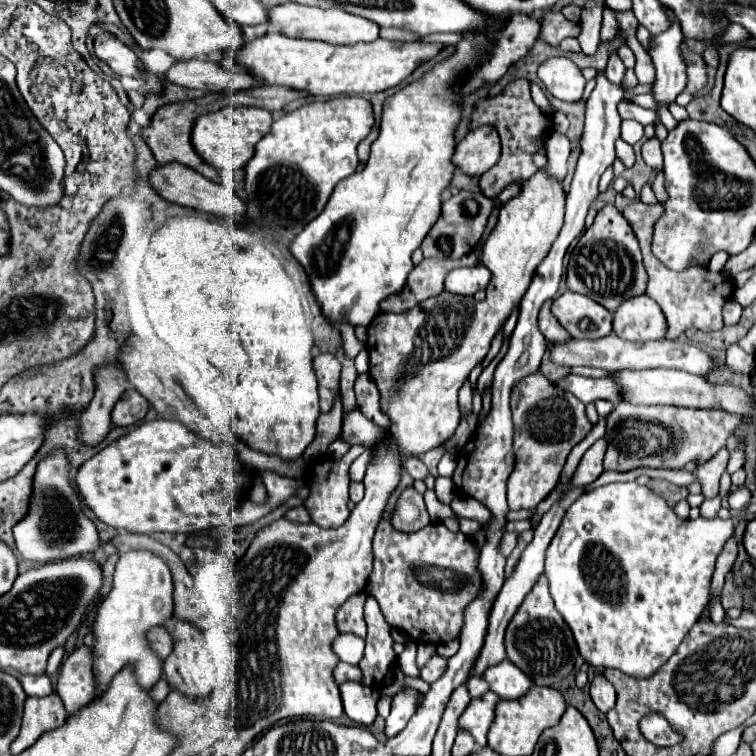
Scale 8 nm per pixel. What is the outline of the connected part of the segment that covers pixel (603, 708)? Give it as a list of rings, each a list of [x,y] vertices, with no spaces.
[[[596,674],[590,682],[590,696],[600,712],[608,712],[616,704],[616,690],[602,674]]]

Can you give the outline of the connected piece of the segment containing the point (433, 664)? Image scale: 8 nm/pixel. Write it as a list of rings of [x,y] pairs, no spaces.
[[[434,654],[434,656],[428,660],[428,664],[420,670],[420,678],[422,678],[424,682],[432,684],[432,682],[436,682],[436,680],[444,674],[446,666],[448,666],[446,658],[440,658],[438,654]]]

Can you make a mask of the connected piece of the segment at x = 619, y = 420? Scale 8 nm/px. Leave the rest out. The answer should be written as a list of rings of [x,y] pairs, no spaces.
[[[620,402],[608,416],[608,452],[604,456],[604,470],[628,472],[634,468],[666,468],[682,470],[688,462],[702,466],[720,448],[726,446],[728,438],[738,428],[748,428],[738,416],[732,416],[720,408],[692,410],[672,406],[636,406]]]

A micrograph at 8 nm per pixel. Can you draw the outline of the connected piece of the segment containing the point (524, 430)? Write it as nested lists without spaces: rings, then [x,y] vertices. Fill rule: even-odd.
[[[540,370],[516,382],[510,394],[510,408],[516,430],[516,466],[508,480],[508,506],[510,510],[536,508],[538,502],[542,502],[558,484],[560,472],[572,450],[572,430],[574,444],[578,444],[592,430],[592,424],[588,422],[584,404],[568,390],[554,386]]]

